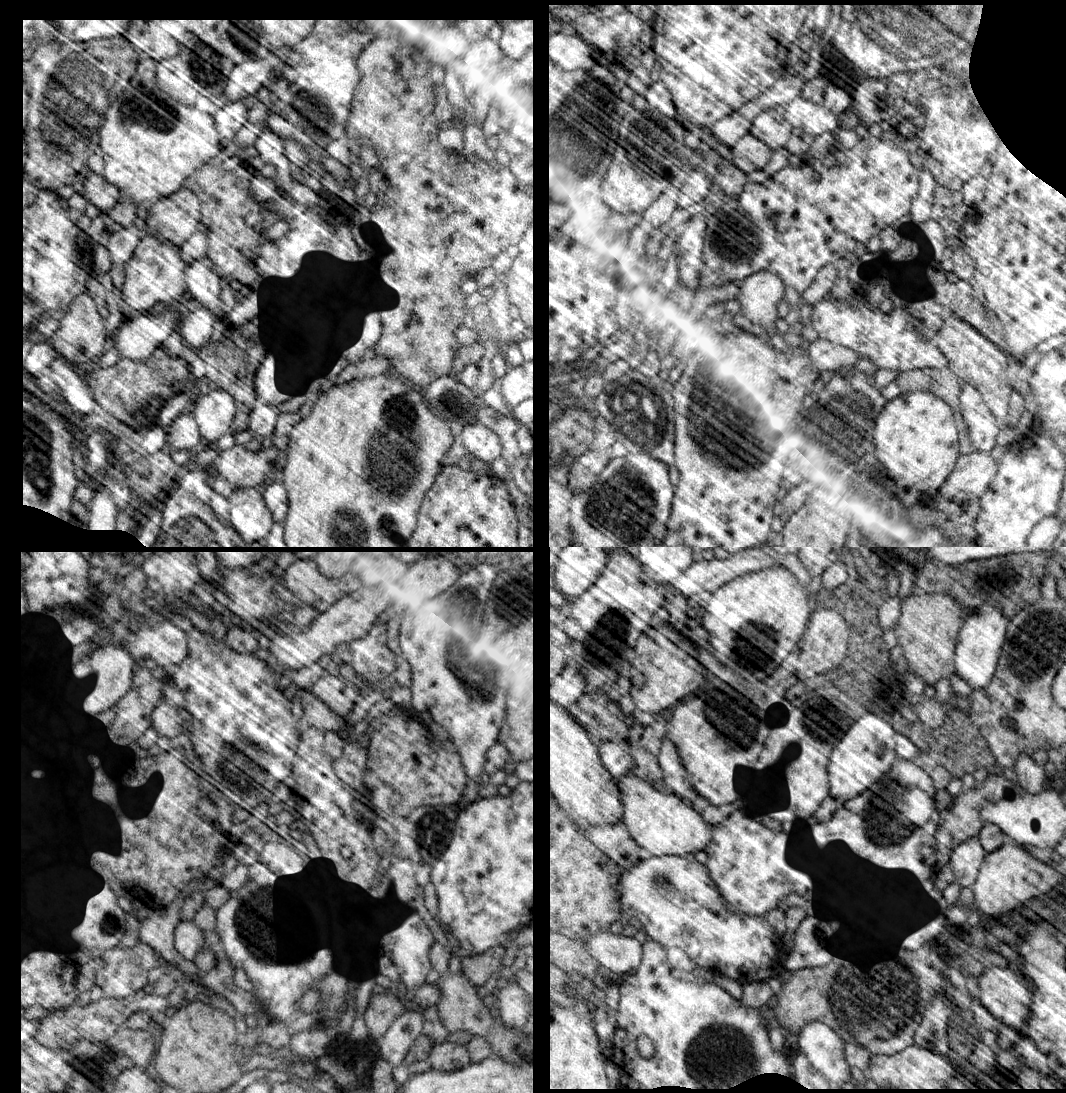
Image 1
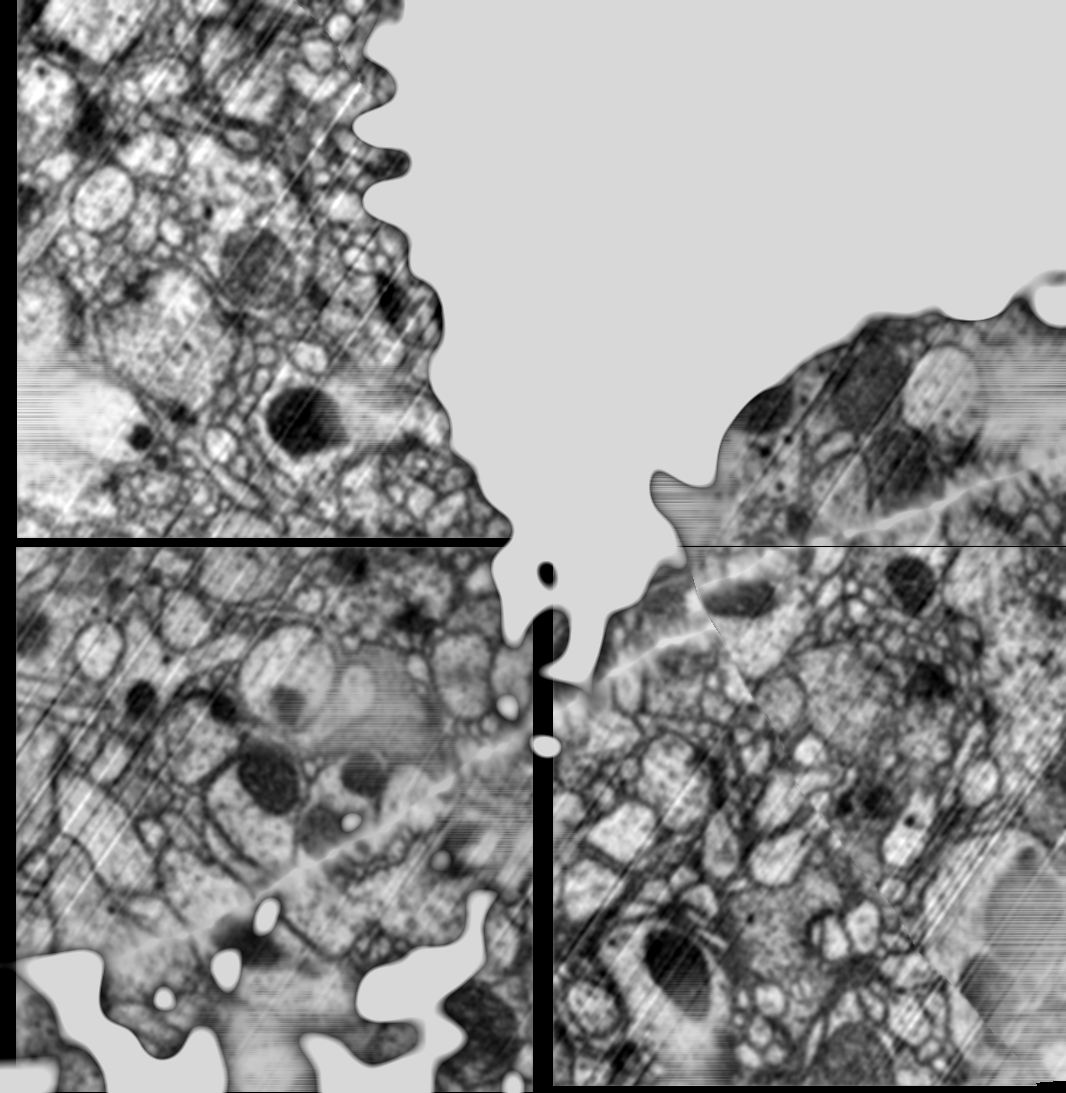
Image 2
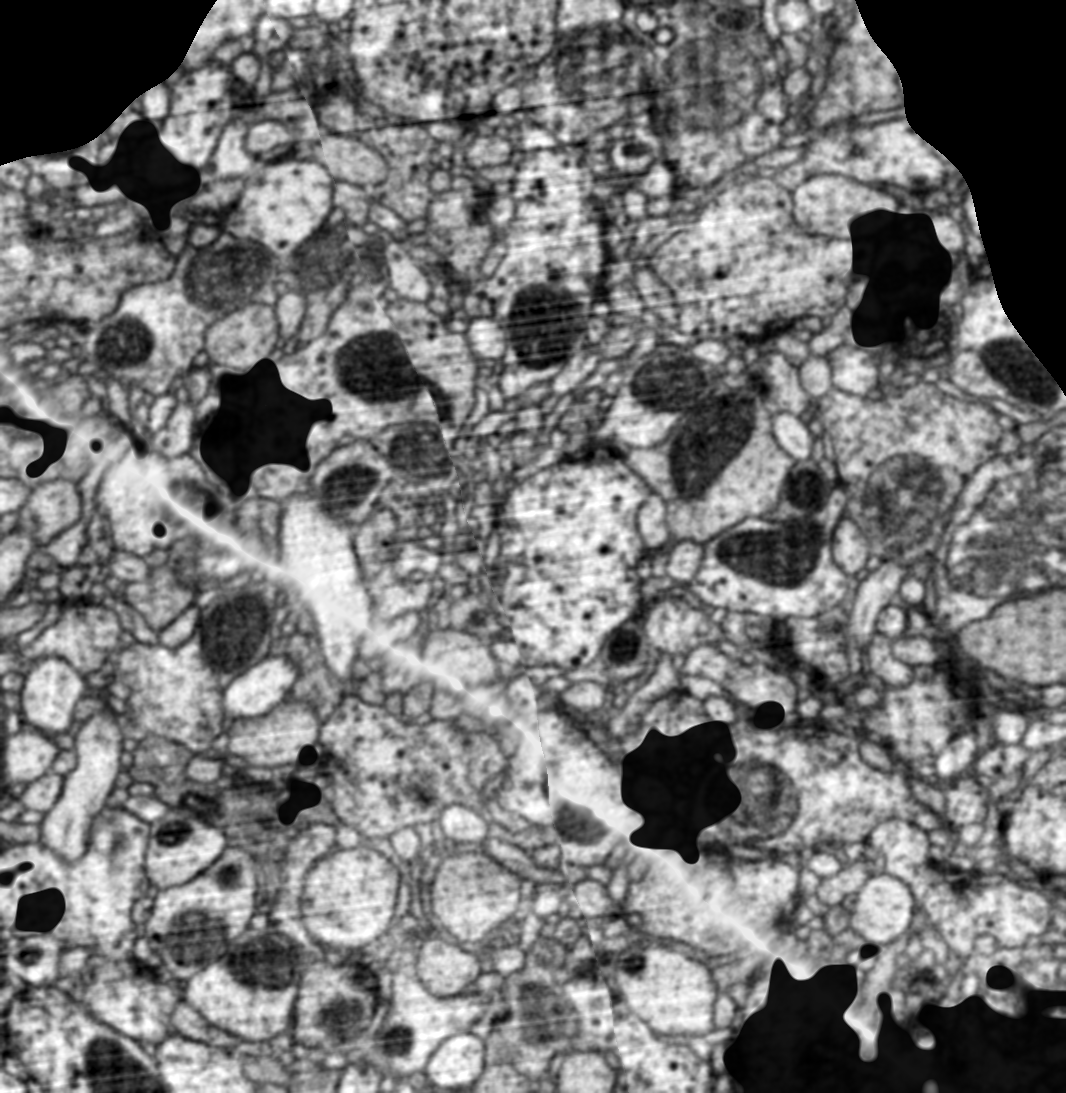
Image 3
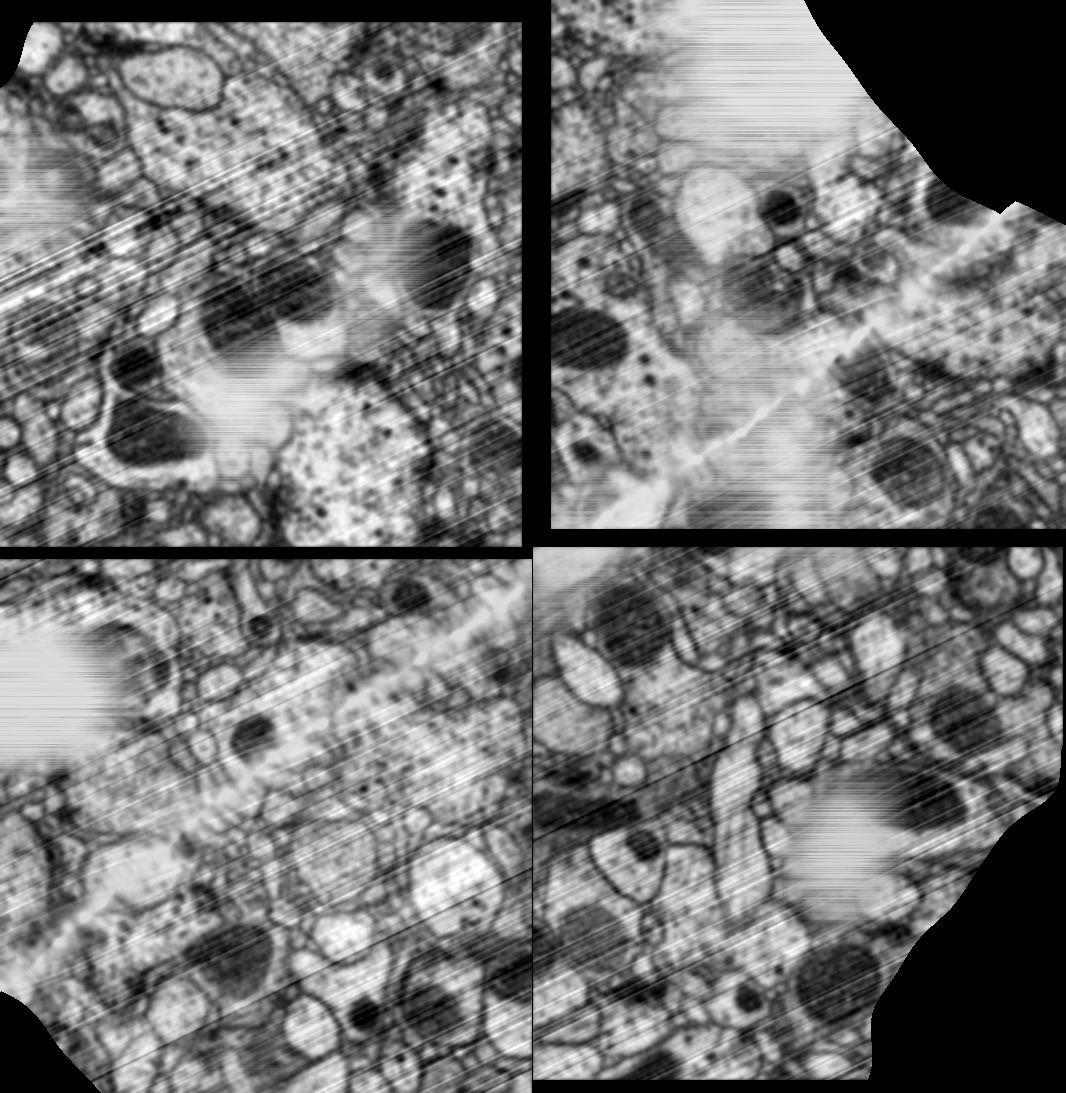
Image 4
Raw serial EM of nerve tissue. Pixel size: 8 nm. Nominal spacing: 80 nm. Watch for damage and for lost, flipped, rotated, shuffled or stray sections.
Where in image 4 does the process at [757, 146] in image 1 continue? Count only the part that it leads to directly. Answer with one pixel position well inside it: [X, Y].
[358, 226]

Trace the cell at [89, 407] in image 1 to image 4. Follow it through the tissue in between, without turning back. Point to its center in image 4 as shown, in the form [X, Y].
[868, 744]

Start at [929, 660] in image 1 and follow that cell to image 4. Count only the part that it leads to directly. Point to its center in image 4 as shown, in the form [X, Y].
[560, 722]

